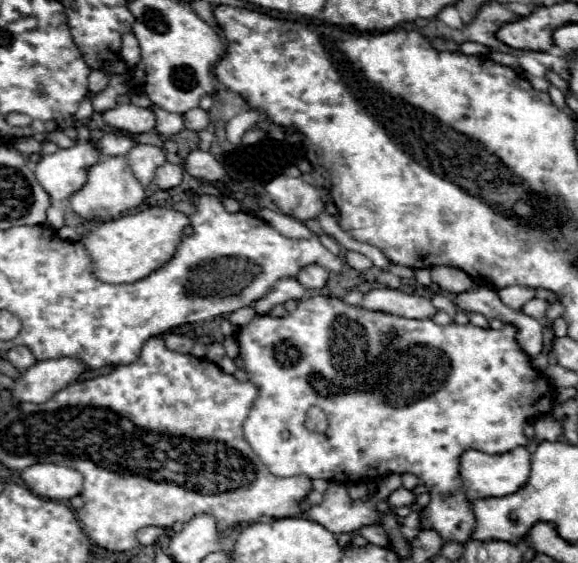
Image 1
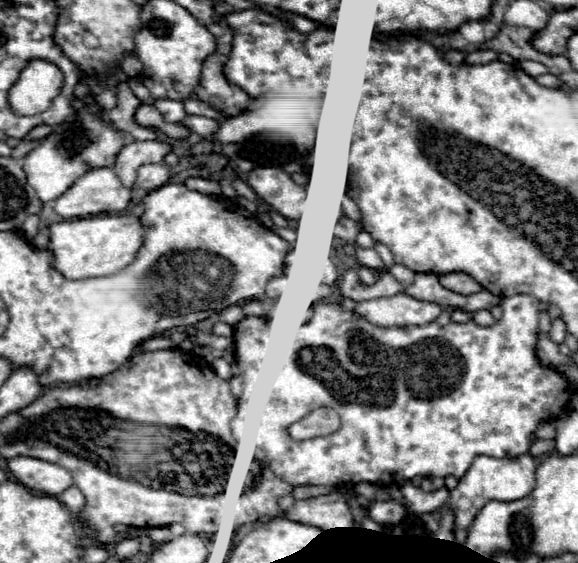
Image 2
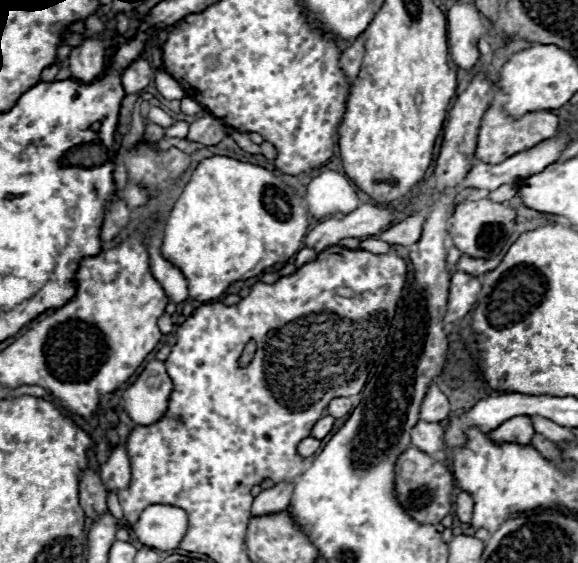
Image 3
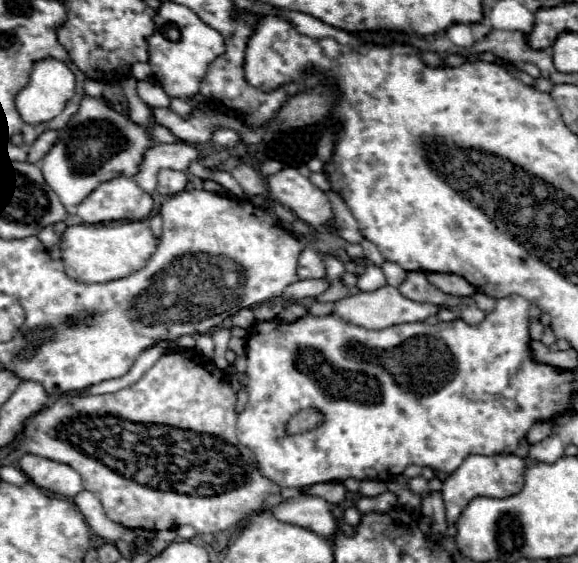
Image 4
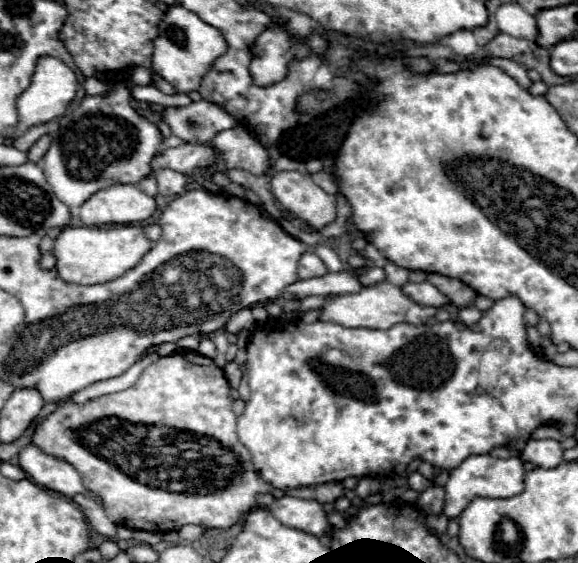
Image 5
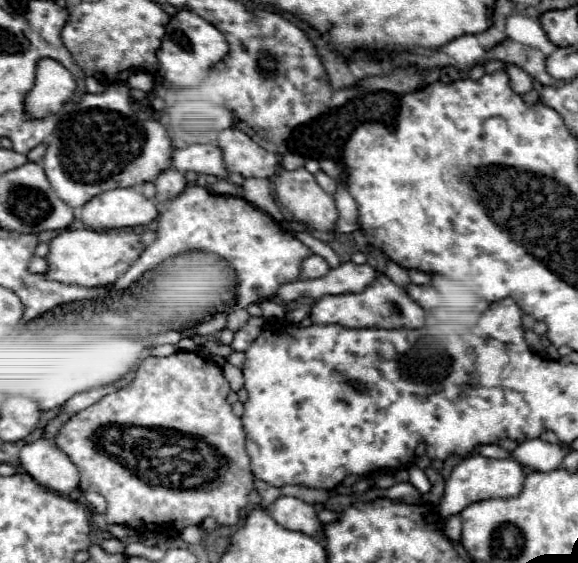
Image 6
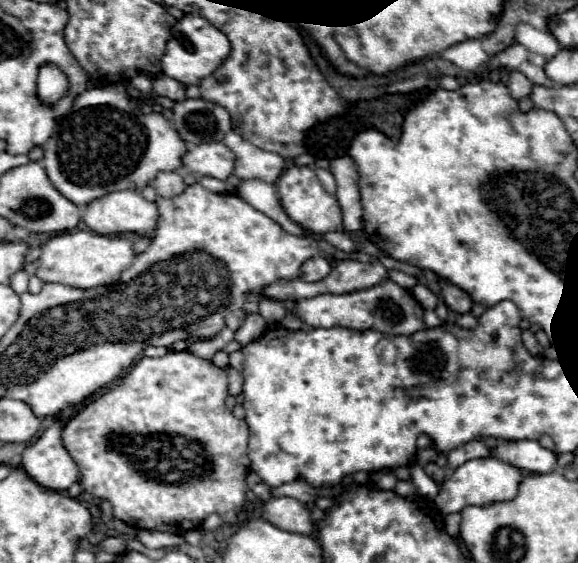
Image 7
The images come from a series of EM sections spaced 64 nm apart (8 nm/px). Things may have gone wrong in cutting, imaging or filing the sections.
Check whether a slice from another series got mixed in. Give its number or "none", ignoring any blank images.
3

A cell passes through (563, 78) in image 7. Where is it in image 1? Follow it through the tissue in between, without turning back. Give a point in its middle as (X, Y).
(573, 37)

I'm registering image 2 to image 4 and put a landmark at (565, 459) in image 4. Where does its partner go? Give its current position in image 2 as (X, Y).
(574, 461)

